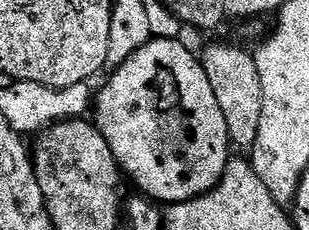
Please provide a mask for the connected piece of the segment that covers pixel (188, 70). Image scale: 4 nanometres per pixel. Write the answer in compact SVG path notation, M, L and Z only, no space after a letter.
M150 39L143 48L136 50L136 54L132 54L132 58L128 58L128 62L124 62L120 67L113 69L112 75L114 77L102 89L97 89L96 99L92 105L93 123L100 130L102 137L108 142L108 146L118 163L118 167L128 177L129 183L131 180L142 191L139 193L143 197L149 198L154 202L163 200L163 205L166 206L183 204L185 200L203 196L205 192L211 192L220 182L220 178L226 169L226 164L232 158L232 145L230 135L228 134L228 126L224 122L224 113L220 110L220 102L216 102L216 94L212 94L212 85L208 83L208 74L204 74L201 59L197 55L193 56L182 43L181 39Z

